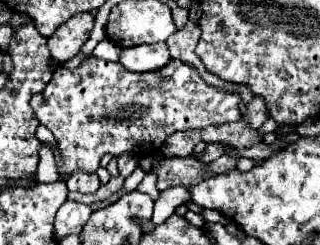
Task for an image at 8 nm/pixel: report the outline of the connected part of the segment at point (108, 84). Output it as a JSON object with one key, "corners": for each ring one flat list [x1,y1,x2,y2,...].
{"corners":[[95,56,85,58,77,68,69,70,65,66,57,66,51,82,43,92,31,98,31,108,35,110,35,118,47,126,59,142,63,154,63,174,71,176,75,170,97,172,99,160,103,154,153,154,157,152,169,134,177,130,193,130,205,128,209,124,237,122,241,120,239,112,241,96,237,92,225,92,211,84,207,84,195,66,185,64,181,60,171,60,167,66,153,72,129,72,119,62,99,60]]}

